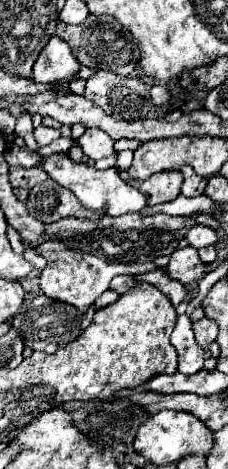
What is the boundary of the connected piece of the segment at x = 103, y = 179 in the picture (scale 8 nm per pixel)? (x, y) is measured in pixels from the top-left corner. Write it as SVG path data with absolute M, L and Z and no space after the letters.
M67 153L41 157L39 167L49 175L49 179L53 179L59 185L67 187L69 191L73 191L77 195L77 199L91 211L99 211L99 209L103 209L107 205L107 215L119 217L119 215L127 215L127 213L137 213L137 211L141 211L147 205L147 197L143 197L143 193L137 187L125 183L117 169L99 171L99 169L89 167L85 163L71 161Z

